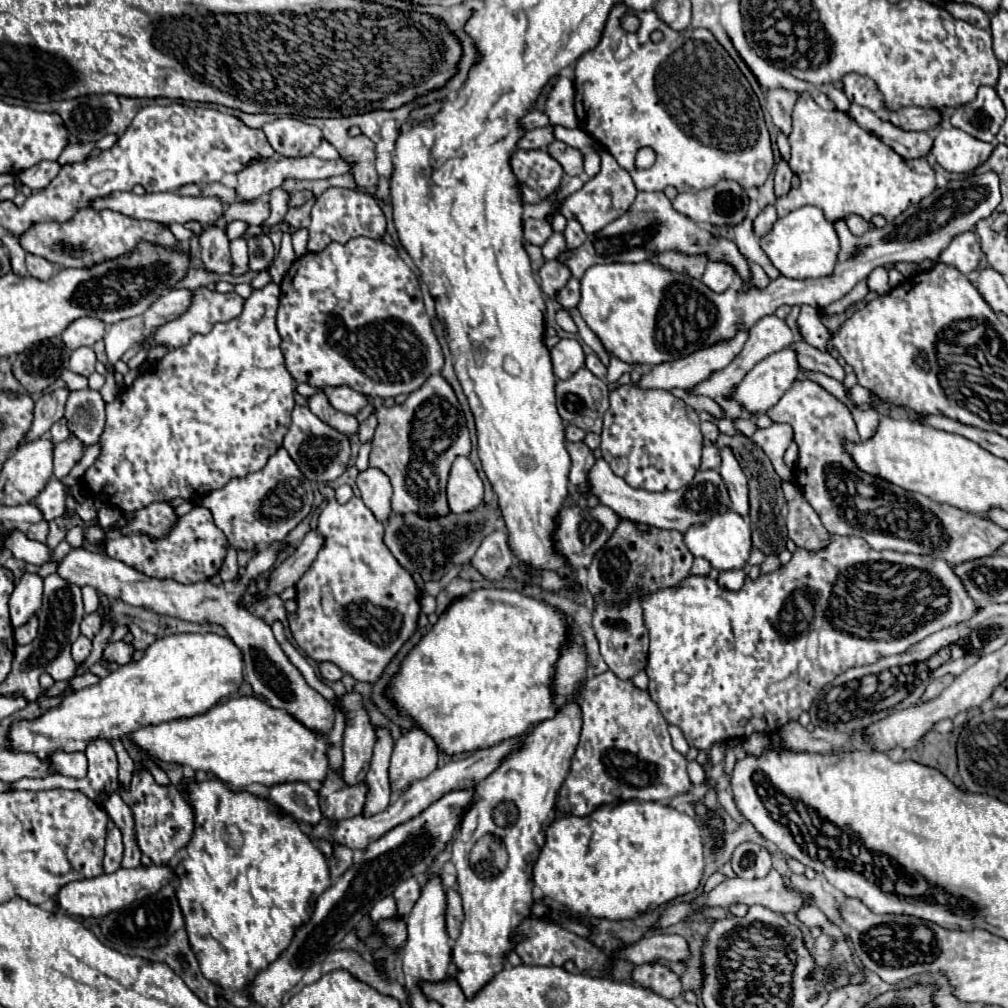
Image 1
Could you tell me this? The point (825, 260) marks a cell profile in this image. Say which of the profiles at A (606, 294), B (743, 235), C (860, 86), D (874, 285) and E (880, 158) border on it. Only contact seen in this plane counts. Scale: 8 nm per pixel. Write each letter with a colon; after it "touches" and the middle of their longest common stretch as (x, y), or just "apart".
A: touches (834, 266)
B: touches (767, 256)
C: apart
D: apart
E: touches (810, 205)

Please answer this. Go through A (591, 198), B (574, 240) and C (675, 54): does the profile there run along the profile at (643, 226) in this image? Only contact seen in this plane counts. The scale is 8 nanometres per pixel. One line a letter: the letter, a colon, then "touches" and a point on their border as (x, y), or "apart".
A: touches (615, 219)
B: touches (579, 247)
C: touches (650, 191)

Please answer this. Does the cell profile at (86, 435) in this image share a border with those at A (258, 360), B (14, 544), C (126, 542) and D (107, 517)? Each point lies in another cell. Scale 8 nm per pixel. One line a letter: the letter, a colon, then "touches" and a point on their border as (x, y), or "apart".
A: touches (104, 422)
B: apart
C: apart
D: apart

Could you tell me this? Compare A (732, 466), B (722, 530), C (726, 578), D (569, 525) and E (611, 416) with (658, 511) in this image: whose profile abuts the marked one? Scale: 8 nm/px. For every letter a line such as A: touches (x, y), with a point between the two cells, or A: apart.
A: touches (726, 487)
B: touches (707, 521)
C: apart
D: touches (612, 509)
E: touches (644, 489)

